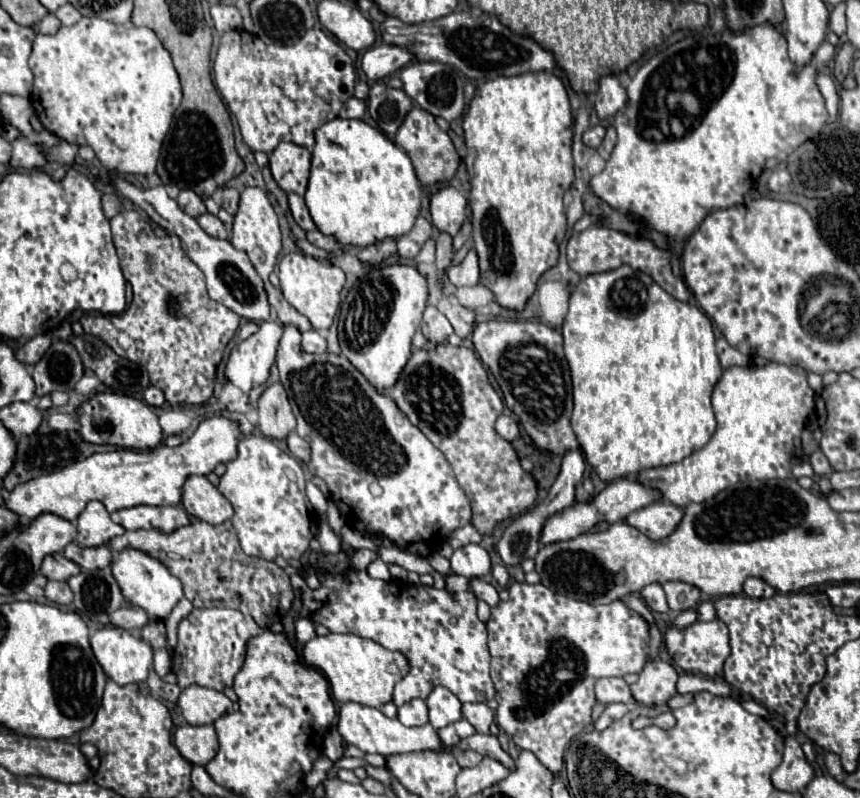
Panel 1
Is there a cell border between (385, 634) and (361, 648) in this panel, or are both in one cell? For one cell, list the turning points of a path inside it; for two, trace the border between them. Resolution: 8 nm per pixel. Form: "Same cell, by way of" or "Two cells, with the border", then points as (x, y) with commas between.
Two cells, with the border (330, 632), (359, 635), (359, 637), (364, 637), (365, 639), (372, 639), (387, 649), (403, 653), (409, 660), (410, 671), (395, 685), (393, 693)

